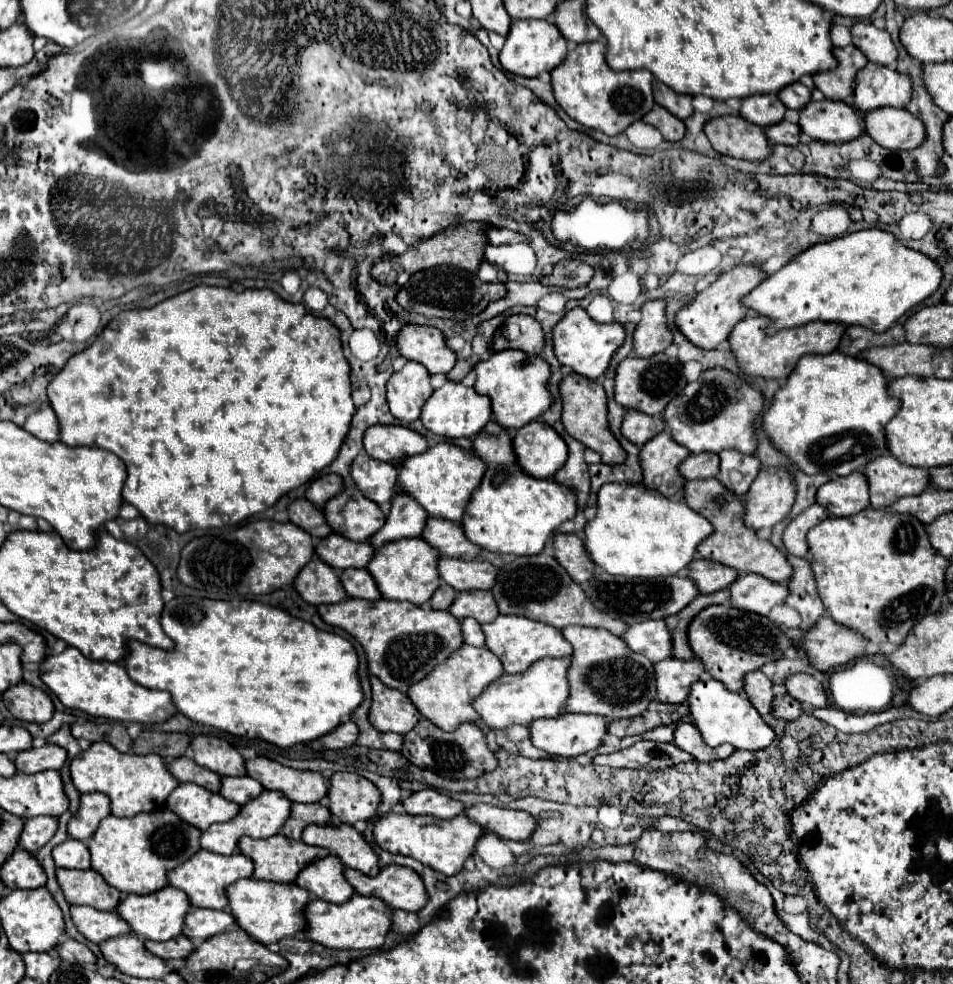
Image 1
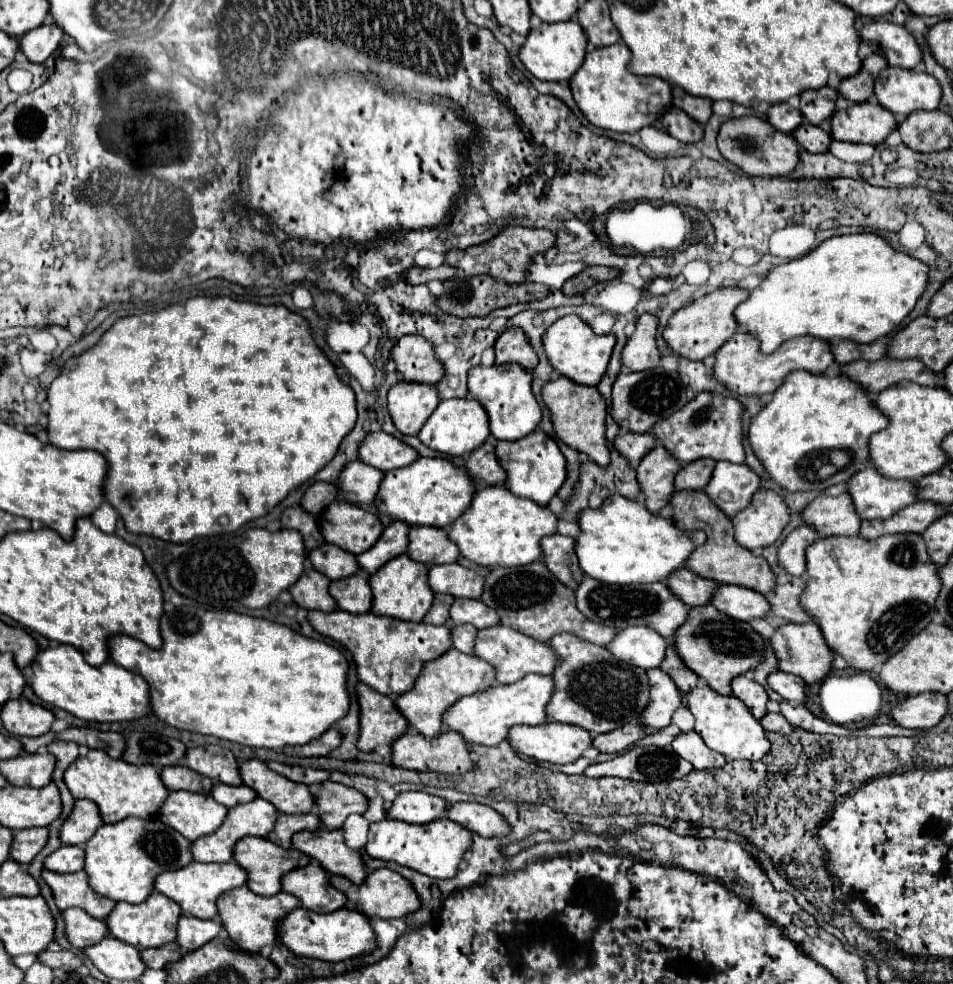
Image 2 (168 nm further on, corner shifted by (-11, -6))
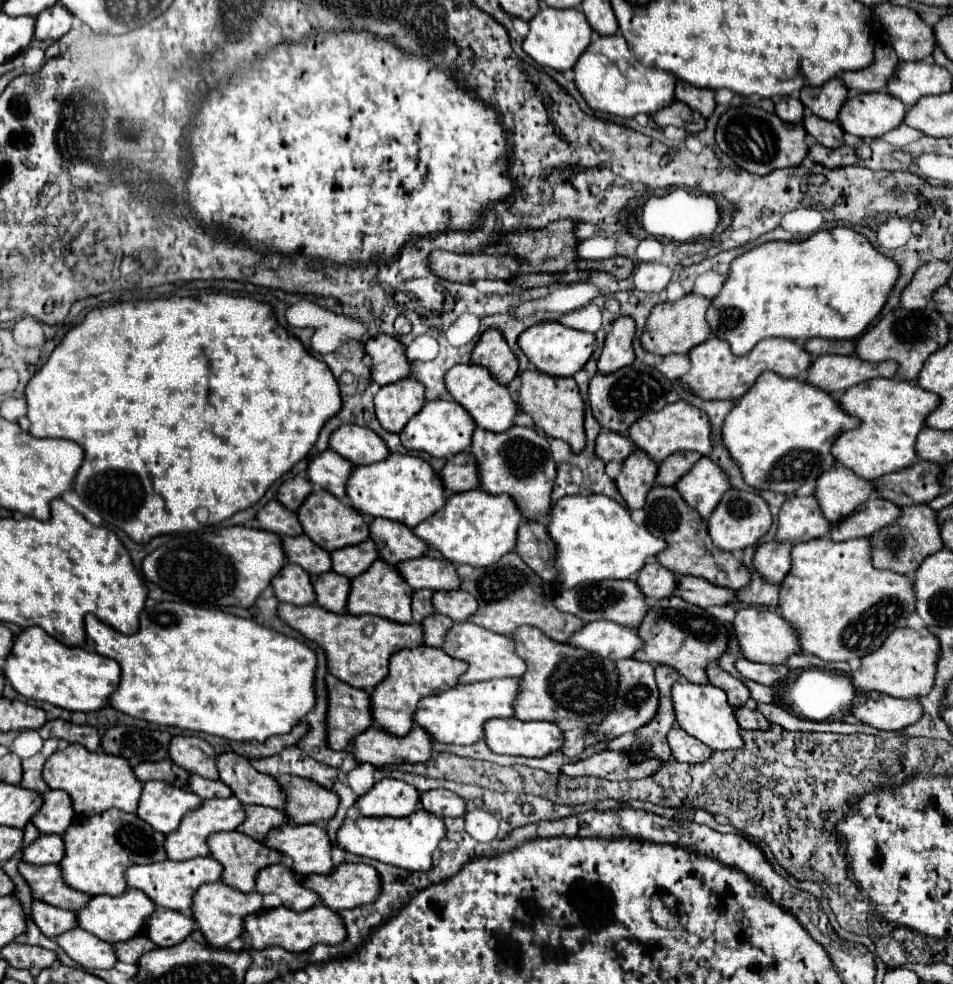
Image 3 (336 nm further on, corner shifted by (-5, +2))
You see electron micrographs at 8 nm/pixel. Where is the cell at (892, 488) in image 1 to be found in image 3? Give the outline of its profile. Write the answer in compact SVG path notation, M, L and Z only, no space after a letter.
M834 467L818 477L816 497L826 519L840 523L846 515L852 515L862 501L874 495L874 483L858 479L846 467Z

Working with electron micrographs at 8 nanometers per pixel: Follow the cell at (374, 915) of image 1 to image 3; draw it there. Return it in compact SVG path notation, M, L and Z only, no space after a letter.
M284 905L278 909L264 909L260 913L248 915L246 917L246 931L244 931L244 941L246 945L254 947L254 949L264 949L264 947L272 947L278 945L290 953L304 953L308 949L312 949L314 945L340 945L346 939L346 925L344 919L330 911L326 905L318 905L312 907L308 911L292 911L286 909Z

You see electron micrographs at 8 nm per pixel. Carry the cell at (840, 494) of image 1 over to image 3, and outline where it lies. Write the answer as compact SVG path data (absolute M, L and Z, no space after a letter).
M814 495L788 497L778 515L778 539L782 541L800 543L826 537L830 527L832 523L822 519L822 511L818 511L818 499L814 499Z

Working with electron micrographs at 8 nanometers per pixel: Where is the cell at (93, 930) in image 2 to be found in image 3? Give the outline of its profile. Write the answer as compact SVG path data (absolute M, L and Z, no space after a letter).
M34 901L32 919L40 927L40 931L48 937L58 937L58 935L74 929L78 923L76 913L60 909L60 907L50 907L42 901Z

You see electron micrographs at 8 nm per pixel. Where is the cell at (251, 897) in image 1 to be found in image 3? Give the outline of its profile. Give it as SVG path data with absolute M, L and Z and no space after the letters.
M216 881L202 885L194 895L194 919L198 927L202 929L206 941L212 947L226 947L232 939L240 937L244 933L244 917L250 913L262 911L262 895L260 893L242 893L234 891L234 887Z

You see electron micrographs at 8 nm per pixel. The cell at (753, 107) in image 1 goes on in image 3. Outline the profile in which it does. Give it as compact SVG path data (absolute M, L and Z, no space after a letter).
M780 97L776 101L774 113L786 123L800 123L804 117L804 107L800 105L800 99L796 97Z

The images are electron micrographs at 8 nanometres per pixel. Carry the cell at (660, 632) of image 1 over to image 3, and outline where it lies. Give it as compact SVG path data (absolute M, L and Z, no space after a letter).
M594 621L584 625L582 631L578 631L568 643L618 661L634 657L642 647L642 637L634 629L622 627L620 623Z

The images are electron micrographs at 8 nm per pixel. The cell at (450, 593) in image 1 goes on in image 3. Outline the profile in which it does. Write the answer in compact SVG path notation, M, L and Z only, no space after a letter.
M428 589L414 591L414 597L412 597L412 617L414 617L414 623L420 623L422 619L426 619L426 615L434 613L432 595L434 593L428 591Z

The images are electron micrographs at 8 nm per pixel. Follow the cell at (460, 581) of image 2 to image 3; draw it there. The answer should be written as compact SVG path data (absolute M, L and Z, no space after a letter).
M418 557L418 559L402 561L396 567L400 569L406 583L410 583L410 587L414 587L414 591L418 591L418 589L432 589L432 591L460 589L456 567L454 567L454 563L450 563L446 559Z

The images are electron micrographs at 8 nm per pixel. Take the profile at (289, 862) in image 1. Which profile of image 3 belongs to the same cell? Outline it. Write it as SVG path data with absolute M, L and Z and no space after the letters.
M224 831L224 833L214 833L208 837L208 847L212 857L216 857L222 865L224 865L224 875L222 881L238 891L250 893L256 889L256 877L258 871L264 869L266 865L274 865L274 863L282 863L284 855L258 843L256 839L250 839L248 835L242 835L240 831Z

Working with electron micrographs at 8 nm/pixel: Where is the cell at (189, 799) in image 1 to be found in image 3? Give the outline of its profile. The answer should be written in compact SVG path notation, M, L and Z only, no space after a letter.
M148 781L138 803L138 815L156 831L174 833L186 813L198 809L202 799L188 789L170 787L170 783Z

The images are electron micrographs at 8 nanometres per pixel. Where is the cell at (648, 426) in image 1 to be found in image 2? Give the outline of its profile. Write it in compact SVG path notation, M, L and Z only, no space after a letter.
M624 433L624 435L616 435L614 439L614 449L628 461L640 461L654 445L656 445L656 439L652 439L652 435L648 433L644 435Z

